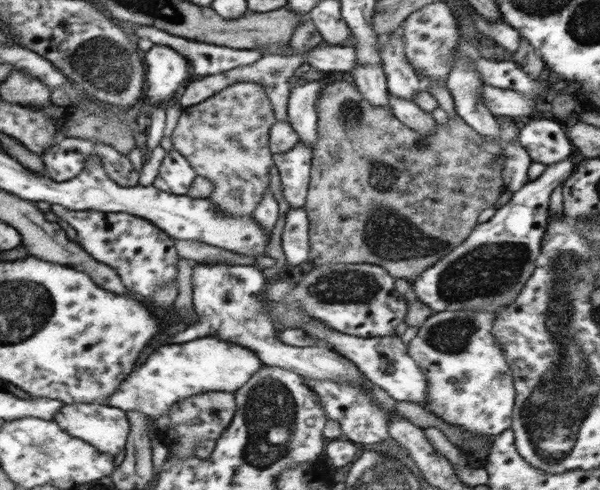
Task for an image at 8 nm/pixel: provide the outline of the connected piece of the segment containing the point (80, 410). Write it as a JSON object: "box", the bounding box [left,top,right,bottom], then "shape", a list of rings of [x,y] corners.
{"box":[53,404,130,456],"shape":[[[65,404],[64,408],[58,411],[53,420],[62,428],[62,431],[82,439],[82,441],[96,447],[102,453],[114,456],[125,449],[125,443],[130,431],[130,422],[126,417],[126,412],[109,407],[106,404]]]}

